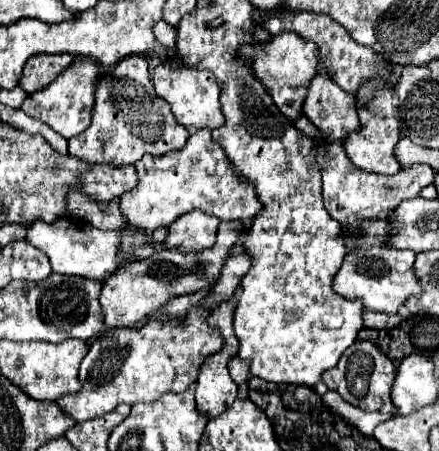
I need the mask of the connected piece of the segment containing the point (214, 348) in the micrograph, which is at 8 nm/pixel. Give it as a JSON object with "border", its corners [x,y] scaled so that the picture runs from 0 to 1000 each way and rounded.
{"border":[[[551,559],[524,568],[515,590],[506,594],[506,612],[497,616],[487,647],[460,678],[433,687],[428,705],[405,714],[387,705],[346,710],[323,732],[282,732],[264,727],[260,741],[241,741],[219,754],[200,785],[182,807],[182,851],[187,865],[178,874],[155,874],[132,882],[132,900],[146,918],[169,927],[173,936],[196,936],[210,927],[228,927],[246,918],[269,896],[310,896],[310,891],[351,891],[378,869],[415,869],[424,865],[451,834],[451,812],[465,789],[497,780],[510,763],[506,745],[474,723],[469,701],[474,683],[501,674],[524,661],[569,594],[569,572]]]}

